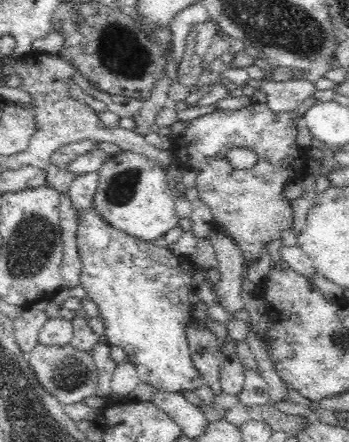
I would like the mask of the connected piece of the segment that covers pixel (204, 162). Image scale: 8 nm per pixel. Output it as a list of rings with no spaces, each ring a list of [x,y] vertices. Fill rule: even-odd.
[[[253,103],[243,107],[241,109],[236,109],[234,111],[222,111],[218,110],[216,112],[212,112],[210,114],[206,114],[195,118],[193,120],[188,121],[188,126],[184,134],[179,137],[176,137],[174,140],[171,140],[171,147],[174,151],[174,157],[180,162],[180,165],[183,168],[186,168],[190,171],[195,171],[197,175],[197,191],[198,195],[197,198],[202,200],[206,205],[210,206],[211,212],[214,216],[214,224],[215,227],[224,228],[226,230],[226,234],[232,237],[234,243],[238,248],[242,249],[242,256],[244,256],[244,263],[249,260],[252,265],[256,264],[260,259],[260,251],[262,247],[268,247],[271,241],[276,241],[276,239],[280,239],[281,235],[284,233],[286,229],[292,227],[293,216],[292,216],[292,204],[290,203],[290,199],[286,199],[285,197],[281,196],[282,190],[290,183],[294,183],[296,181],[301,180],[307,172],[307,161],[308,156],[305,149],[299,147],[296,143],[296,135],[297,135],[297,128],[296,128],[296,121],[292,120],[294,117],[293,112],[280,112],[274,113],[267,105],[267,103]],[[232,148],[240,148],[240,149],[252,149],[258,155],[257,165],[252,169],[239,169],[236,170],[233,166],[229,163],[228,159],[226,159],[226,153],[230,151]]]

